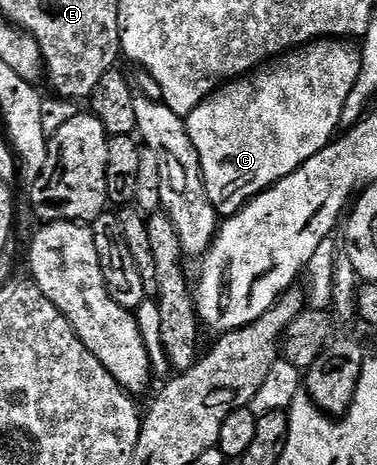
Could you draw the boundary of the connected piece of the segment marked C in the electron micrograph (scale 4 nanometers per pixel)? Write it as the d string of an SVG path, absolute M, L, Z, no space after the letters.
M325 38L289 50L270 62L256 66L250 74L223 83L191 114L186 115L188 134L200 157L205 190L219 216L230 216L242 210L262 190L289 176L305 160L321 152L340 129L345 100L361 70L360 47L342 38Z

